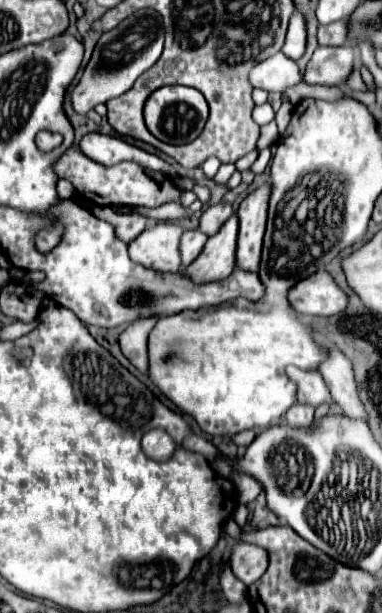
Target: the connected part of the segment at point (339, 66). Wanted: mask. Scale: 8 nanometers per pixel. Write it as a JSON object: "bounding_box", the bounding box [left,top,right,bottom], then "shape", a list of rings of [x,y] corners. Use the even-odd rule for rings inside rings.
{"bounding_box":[306,47,354,85],"shape":[[[318,47],[306,65],[308,85],[344,85],[354,69],[352,47]]]}

